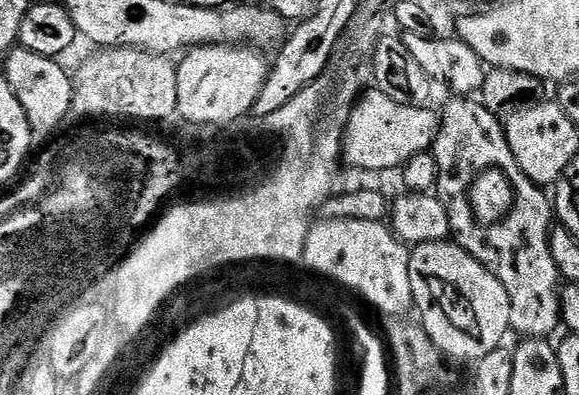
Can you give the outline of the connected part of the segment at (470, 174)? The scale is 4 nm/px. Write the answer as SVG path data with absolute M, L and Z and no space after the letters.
M452 98L452 101L445 106L444 112L440 116L440 129L436 131L436 141L431 146L432 157L438 162L438 178L434 195L442 202L442 206L446 206L446 214L450 218L450 236L455 243L460 245L462 250L466 250L472 257L482 266L486 266L486 270L490 270L490 274L494 274L494 278L498 278L498 282L502 282L502 290L506 290L506 298L510 298L510 329L513 333L517 332L517 337L527 339L543 339L551 337L551 332L561 327L562 313L560 310L560 294L562 291L562 277L558 266L554 262L554 254L550 254L550 242L548 234L554 227L554 204L543 187L535 184L523 170L518 166L518 162L514 158L514 150L510 150L510 142L504 133L504 124L501 117L490 114L490 110L486 110L486 106L481 104L476 98Z

